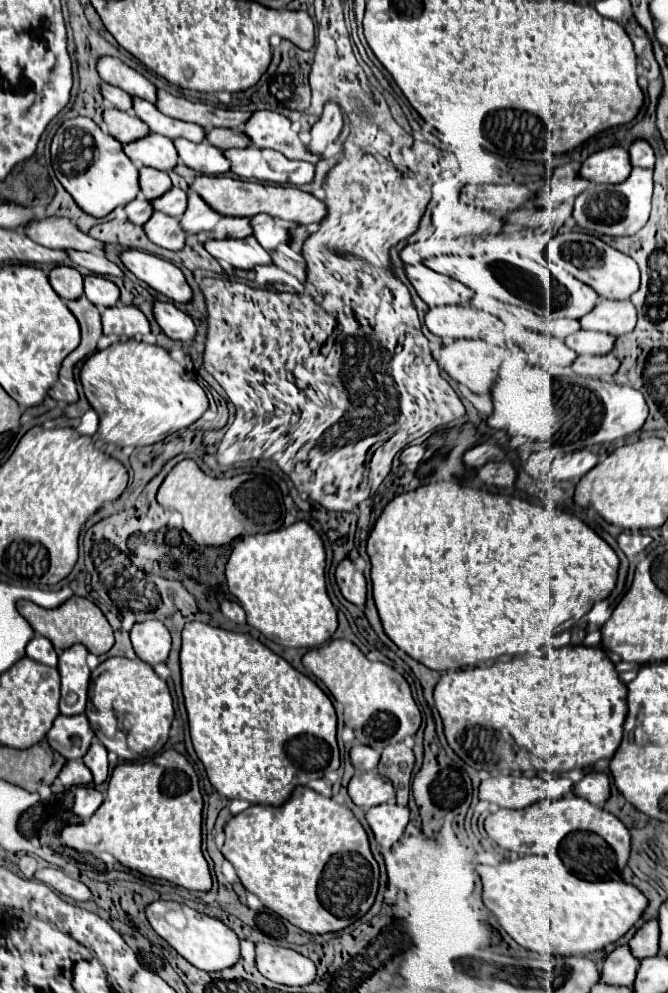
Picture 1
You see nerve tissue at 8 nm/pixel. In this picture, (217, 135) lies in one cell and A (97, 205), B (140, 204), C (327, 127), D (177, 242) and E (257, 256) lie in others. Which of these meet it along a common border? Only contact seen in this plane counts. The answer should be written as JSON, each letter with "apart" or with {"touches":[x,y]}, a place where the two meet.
{"A":"apart","B":"apart","C":"apart","D":"apart","E":"apart"}

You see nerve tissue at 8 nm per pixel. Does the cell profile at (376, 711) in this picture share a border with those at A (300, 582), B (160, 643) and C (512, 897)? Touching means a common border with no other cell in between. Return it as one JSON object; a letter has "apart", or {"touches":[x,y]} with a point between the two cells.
{"A":{"touches":[319,645]},"B":"apart","C":"apart"}

